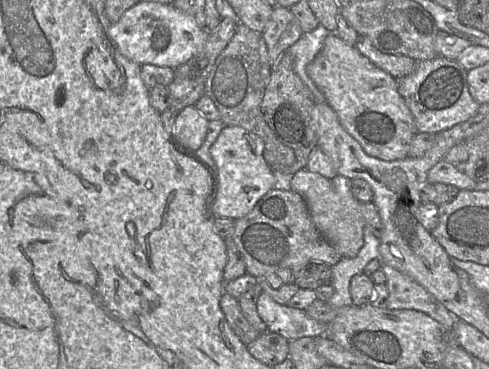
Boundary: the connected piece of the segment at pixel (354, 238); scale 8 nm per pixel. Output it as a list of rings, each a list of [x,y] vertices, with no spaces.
[[[303,168],[293,175],[291,190],[303,197],[313,224],[335,251],[342,258],[356,256],[364,244],[365,221],[361,212],[361,202],[352,193],[351,179],[342,175],[326,178]]]

